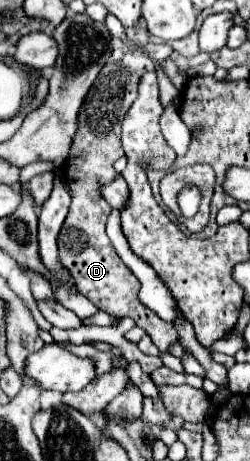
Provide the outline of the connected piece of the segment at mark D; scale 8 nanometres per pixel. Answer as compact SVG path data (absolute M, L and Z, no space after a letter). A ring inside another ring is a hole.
M130 49L122 61L118 63L106 63L104 71L96 77L92 89L86 95L86 101L80 109L78 117L78 133L72 143L72 151L68 157L68 163L64 167L64 177L72 193L72 205L68 211L68 217L60 229L58 235L58 253L60 263L70 271L74 285L78 291L88 297L100 311L106 311L114 317L132 317L136 325L144 327L154 345L160 351L168 351L170 343L178 339L178 333L172 323L162 321L156 313L148 311L138 301L140 281L124 267L122 259L116 255L108 235L106 235L106 217L110 215L110 205L100 195L100 183L112 181L116 177L114 161L124 155L122 151L122 119L134 99L138 97L138 81L144 75L144 71L152 71L156 65L148 57L146 51Z

